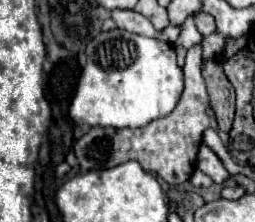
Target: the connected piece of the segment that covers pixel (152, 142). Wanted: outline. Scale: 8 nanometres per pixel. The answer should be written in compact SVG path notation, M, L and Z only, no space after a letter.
M194 44L186 54L184 94L180 98L180 104L166 118L158 118L150 122L148 126L136 128L136 130L102 128L102 126L88 128L86 134L74 144L74 152L80 162L80 168L102 170L102 168L118 166L120 162L138 160L140 166L144 166L144 170L156 172L168 184L176 186L186 182L196 168L196 152L202 142L202 134L210 126L210 118L206 114L206 110L210 108L210 100L202 80L200 64L202 64L202 44Z

